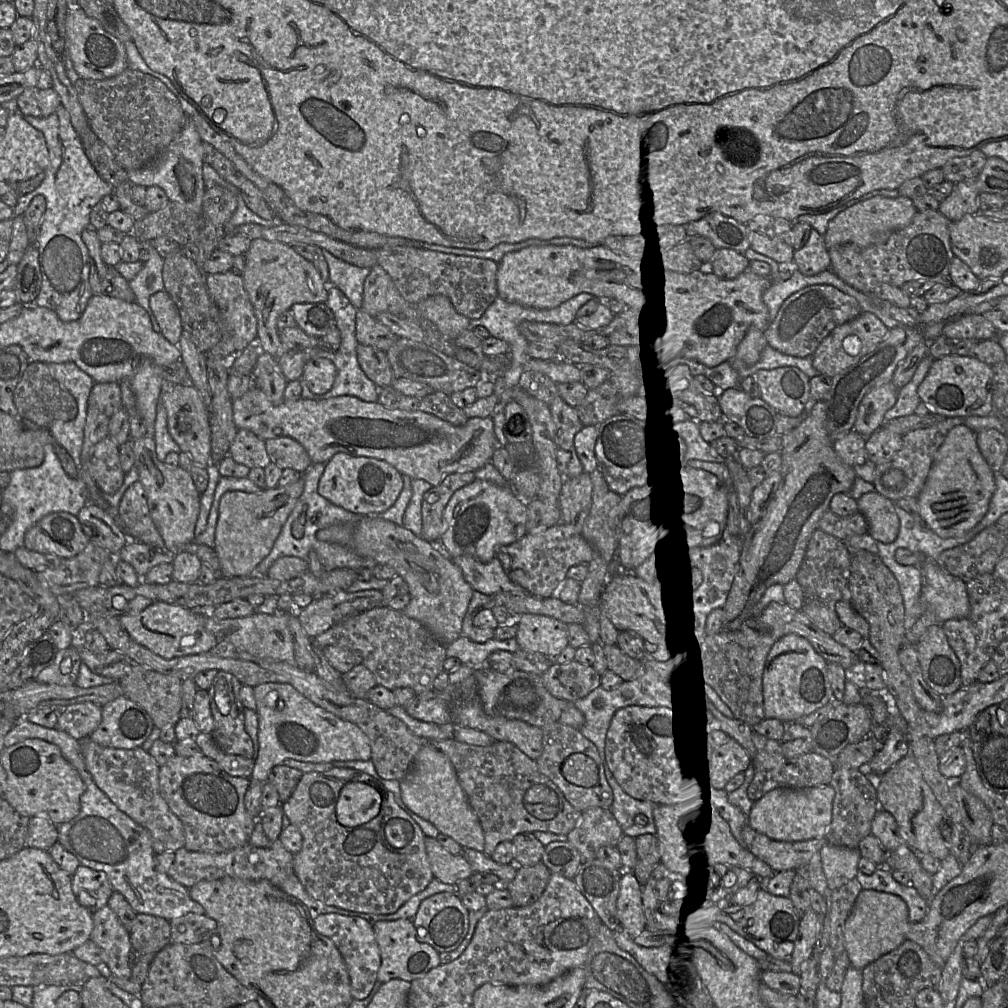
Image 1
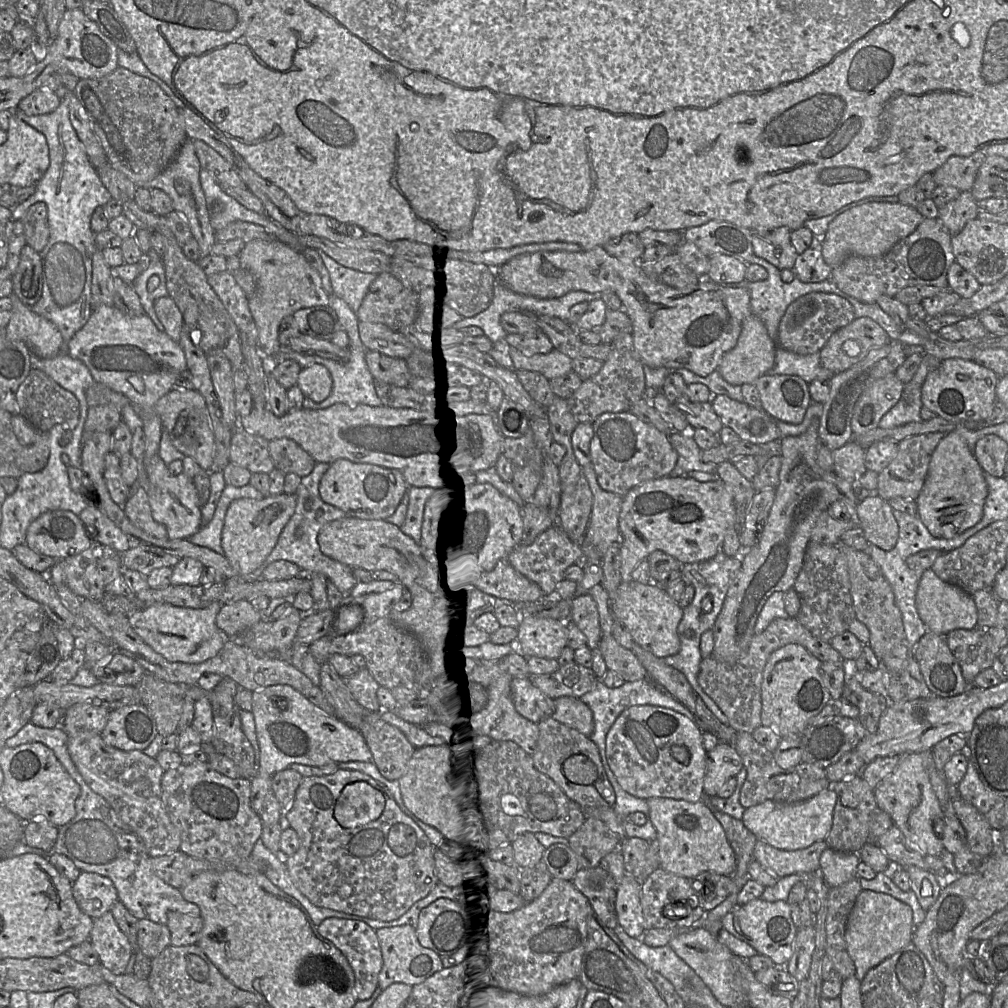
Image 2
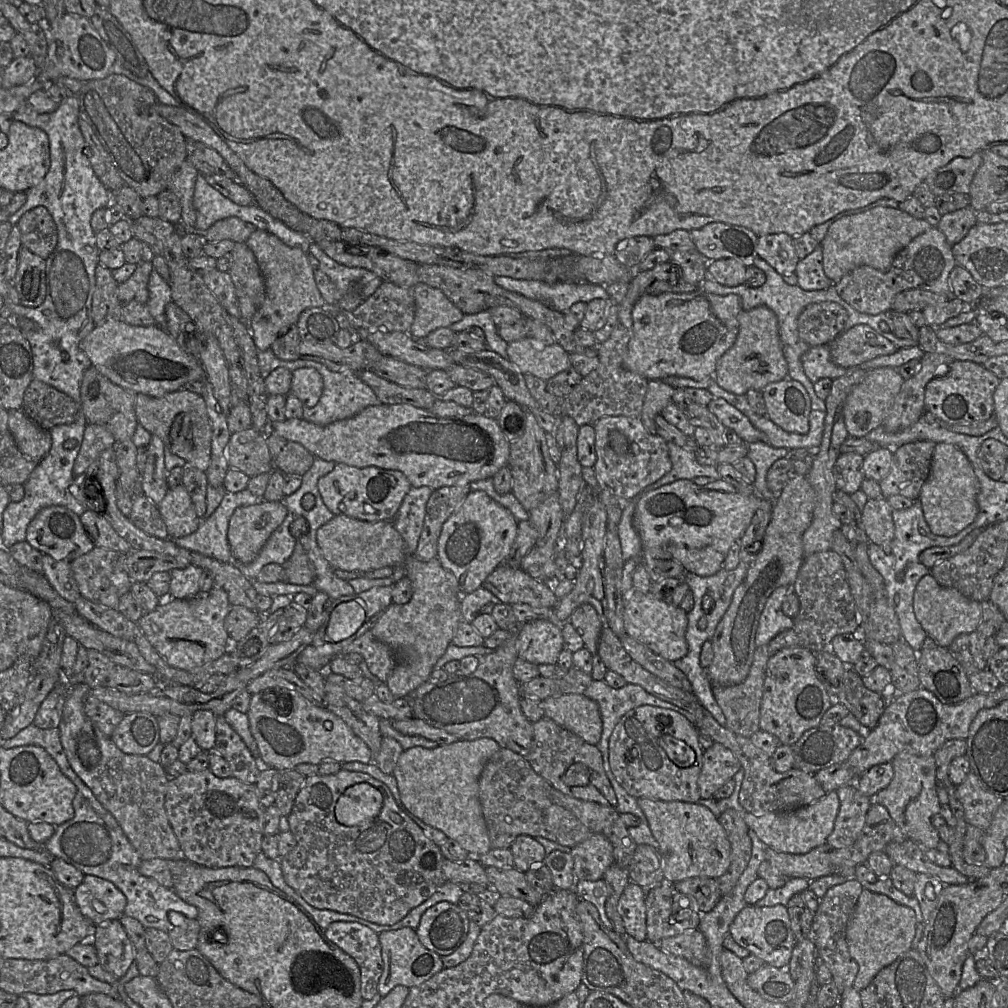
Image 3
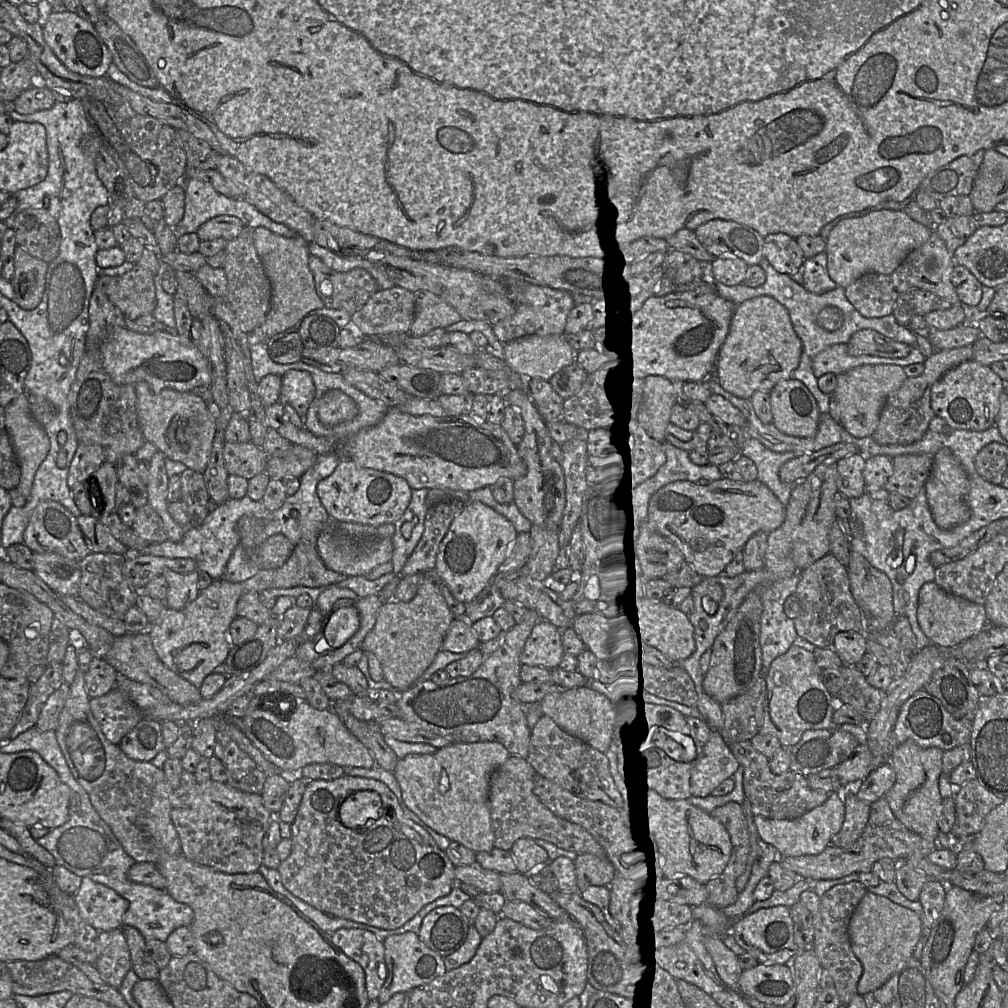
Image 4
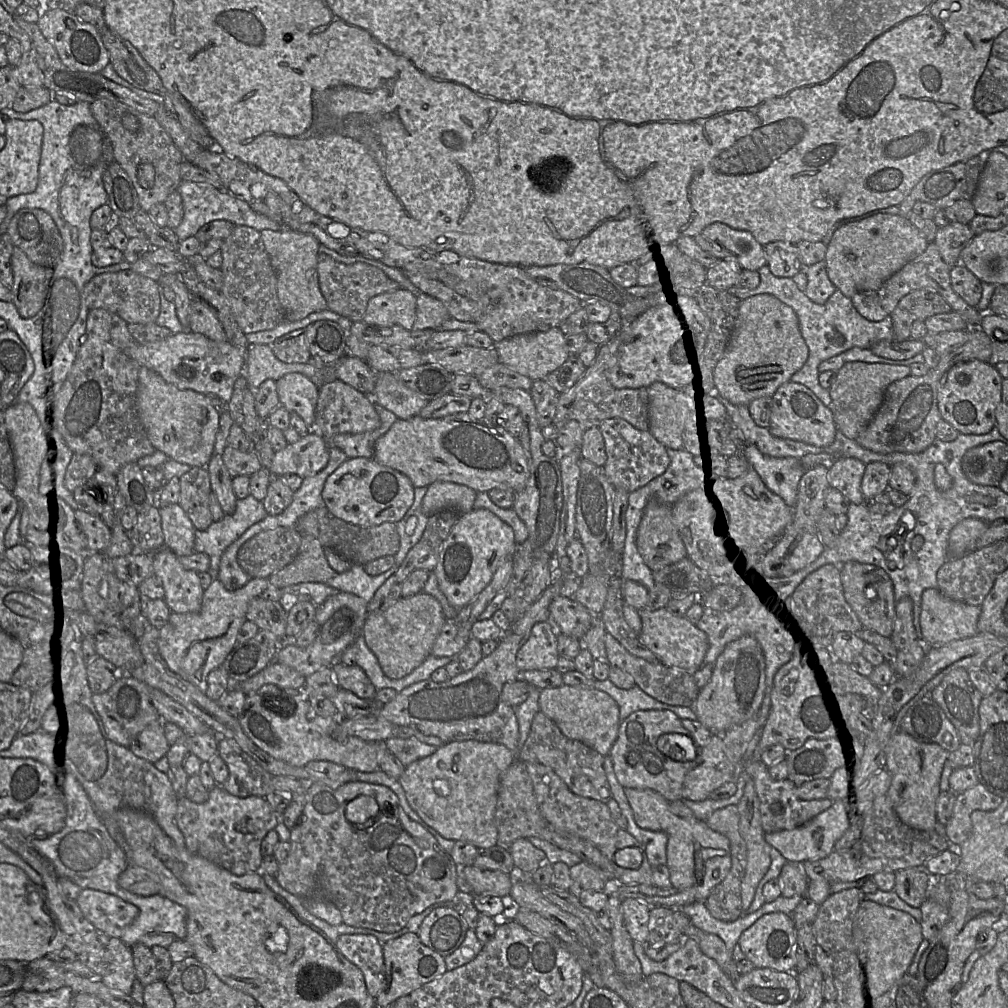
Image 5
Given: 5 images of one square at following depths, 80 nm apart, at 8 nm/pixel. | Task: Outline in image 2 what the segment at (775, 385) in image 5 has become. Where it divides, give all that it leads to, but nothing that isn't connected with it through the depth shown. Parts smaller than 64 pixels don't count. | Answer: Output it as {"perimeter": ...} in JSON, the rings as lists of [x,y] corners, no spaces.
{"perimeter":[[[751,314],[744,319],[736,345],[726,352],[717,370],[731,385],[755,384],[755,381],[767,374],[774,366],[776,343],[771,339],[765,324],[757,316]]]}

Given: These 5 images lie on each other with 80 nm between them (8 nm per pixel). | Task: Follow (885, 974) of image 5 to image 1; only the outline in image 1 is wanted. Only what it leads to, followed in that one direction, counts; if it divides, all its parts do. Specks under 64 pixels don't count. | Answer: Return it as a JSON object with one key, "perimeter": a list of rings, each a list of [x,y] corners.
{"perimeter":[[[862,889],[845,922],[844,945],[851,966],[862,971],[867,965],[898,948],[905,940],[909,911],[903,899],[894,894]]]}

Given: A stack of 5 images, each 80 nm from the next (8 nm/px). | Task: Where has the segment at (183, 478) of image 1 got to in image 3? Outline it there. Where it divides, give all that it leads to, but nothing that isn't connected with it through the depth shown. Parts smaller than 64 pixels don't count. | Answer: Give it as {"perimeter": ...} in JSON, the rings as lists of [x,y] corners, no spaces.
{"perimeter":[[[183,484],[169,487],[157,508],[167,526],[171,539],[195,532],[201,523],[191,497]]]}

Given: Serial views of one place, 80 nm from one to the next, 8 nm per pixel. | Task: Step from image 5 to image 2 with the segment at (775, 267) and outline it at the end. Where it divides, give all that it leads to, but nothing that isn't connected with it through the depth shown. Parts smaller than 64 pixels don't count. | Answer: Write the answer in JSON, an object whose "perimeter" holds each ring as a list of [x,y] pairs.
{"perimeter":[[[779,227],[767,231],[752,231],[753,252],[779,270],[792,269],[798,254],[791,243],[791,230]]]}

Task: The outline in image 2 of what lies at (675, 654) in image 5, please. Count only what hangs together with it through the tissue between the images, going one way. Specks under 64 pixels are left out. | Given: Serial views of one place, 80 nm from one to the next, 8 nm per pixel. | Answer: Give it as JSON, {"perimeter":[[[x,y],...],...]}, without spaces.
{"perimeter":[[[634,580],[622,582],[612,601],[612,613],[631,634],[635,643],[655,656],[664,658],[679,652],[678,625],[683,617],[683,608],[655,584],[643,584]]]}

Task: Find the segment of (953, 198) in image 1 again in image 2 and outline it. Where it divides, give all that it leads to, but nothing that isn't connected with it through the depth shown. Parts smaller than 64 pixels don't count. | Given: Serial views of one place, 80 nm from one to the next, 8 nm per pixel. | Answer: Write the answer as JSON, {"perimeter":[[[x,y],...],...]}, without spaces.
{"perimeter":[[[962,191],[953,201],[939,208],[938,218],[951,235],[959,233],[966,223],[977,218],[979,208],[971,191]]]}

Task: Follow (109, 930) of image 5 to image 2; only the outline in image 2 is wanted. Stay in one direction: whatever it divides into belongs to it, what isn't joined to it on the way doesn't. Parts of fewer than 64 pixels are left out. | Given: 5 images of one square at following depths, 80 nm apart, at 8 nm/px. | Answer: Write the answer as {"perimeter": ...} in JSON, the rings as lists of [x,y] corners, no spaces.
{"perimeter":[[[82,872],[73,882],[73,895],[80,909],[92,919],[110,911],[119,900],[112,881],[105,876],[92,872]]]}

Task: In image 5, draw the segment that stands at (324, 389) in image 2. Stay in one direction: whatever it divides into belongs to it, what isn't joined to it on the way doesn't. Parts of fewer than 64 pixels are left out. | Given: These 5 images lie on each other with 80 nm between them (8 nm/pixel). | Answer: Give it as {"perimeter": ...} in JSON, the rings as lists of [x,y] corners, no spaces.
{"perimeter":[[[289,373],[276,381],[280,406],[298,414],[312,429],[319,389],[316,383],[300,373]]]}

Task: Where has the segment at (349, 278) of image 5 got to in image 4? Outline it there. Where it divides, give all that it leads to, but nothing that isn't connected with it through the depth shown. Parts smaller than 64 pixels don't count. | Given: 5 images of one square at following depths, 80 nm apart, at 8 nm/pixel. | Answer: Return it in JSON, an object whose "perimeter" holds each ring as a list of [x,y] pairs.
{"perimeter":[[[312,255],[309,257],[309,268],[313,273],[316,291],[325,306],[346,310],[350,316],[380,290],[372,275],[362,268],[337,272]]]}

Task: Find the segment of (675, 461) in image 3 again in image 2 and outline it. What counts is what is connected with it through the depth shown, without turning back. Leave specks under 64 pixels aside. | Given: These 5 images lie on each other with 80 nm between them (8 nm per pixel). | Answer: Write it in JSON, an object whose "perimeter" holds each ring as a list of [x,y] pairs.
{"perimeter":[[[673,431],[669,434],[670,442],[678,453],[677,463],[670,473],[670,477],[686,475],[691,471],[700,471],[717,475],[715,463],[704,463],[701,460],[702,450],[696,444],[689,432]]]}

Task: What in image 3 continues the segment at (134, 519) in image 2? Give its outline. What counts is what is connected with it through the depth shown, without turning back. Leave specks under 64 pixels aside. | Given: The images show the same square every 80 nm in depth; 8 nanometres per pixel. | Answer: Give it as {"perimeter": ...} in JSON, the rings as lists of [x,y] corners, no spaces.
{"perimeter":[[[144,494],[133,497],[132,504],[129,518],[136,527],[156,538],[169,538],[167,526],[159,513],[157,505]]]}

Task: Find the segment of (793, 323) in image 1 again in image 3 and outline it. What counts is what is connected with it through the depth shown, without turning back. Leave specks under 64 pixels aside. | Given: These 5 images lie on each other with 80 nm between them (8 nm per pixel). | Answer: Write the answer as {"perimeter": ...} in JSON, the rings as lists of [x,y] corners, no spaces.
{"perimeter":[[[818,302],[805,307],[798,317],[799,337],[810,347],[827,345],[844,331],[848,312],[836,302]]]}

